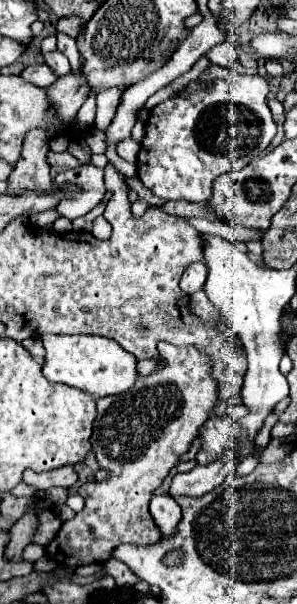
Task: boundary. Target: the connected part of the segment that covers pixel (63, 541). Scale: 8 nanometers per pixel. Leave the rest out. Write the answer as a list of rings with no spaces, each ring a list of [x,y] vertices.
[[[159,342],[157,348],[167,360],[167,366],[163,370],[153,372],[145,378],[137,378],[129,392],[97,400],[97,418],[93,422],[91,446],[99,466],[109,472],[109,478],[105,482],[89,482],[79,488],[79,494],[85,498],[85,508],[75,514],[75,518],[63,522],[57,536],[45,546],[47,558],[55,564],[71,568],[91,562],[99,564],[107,562],[109,554],[119,544],[149,546],[159,540],[157,526],[153,526],[153,518],[149,514],[149,500],[153,492],[163,484],[163,478],[169,474],[169,470],[179,462],[179,456],[187,452],[189,444],[197,438],[199,428],[209,418],[209,412],[217,404],[217,384],[209,374],[211,362],[195,346],[177,348],[169,346],[167,342]]]

